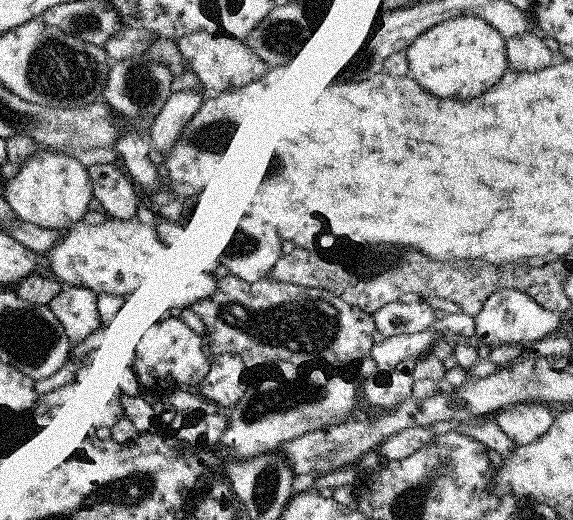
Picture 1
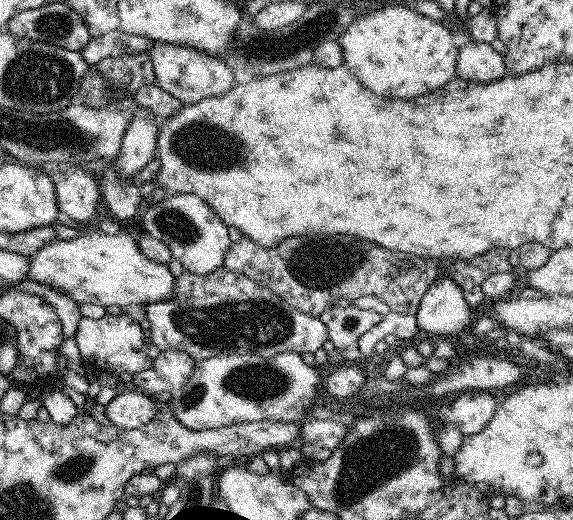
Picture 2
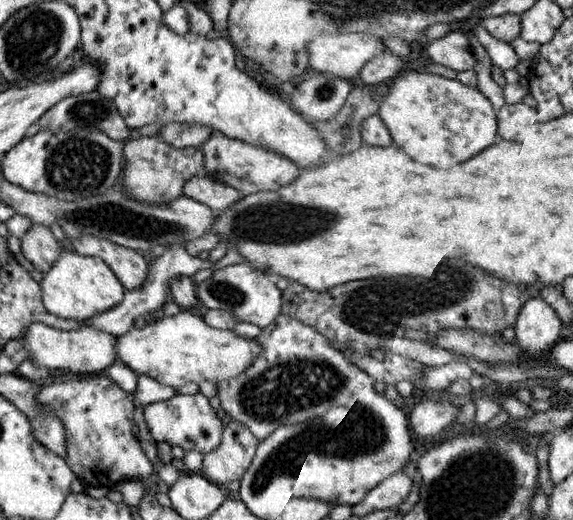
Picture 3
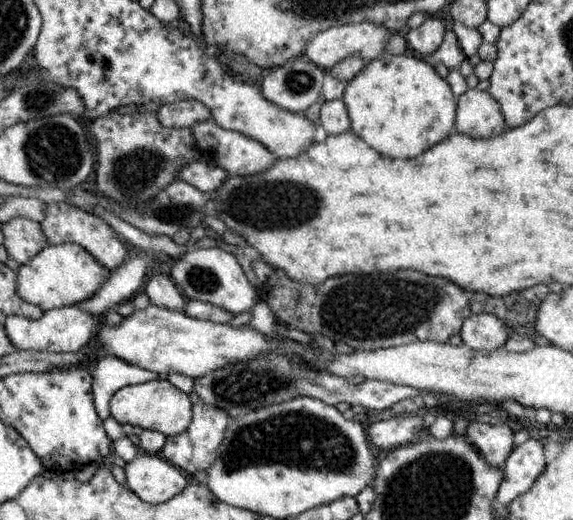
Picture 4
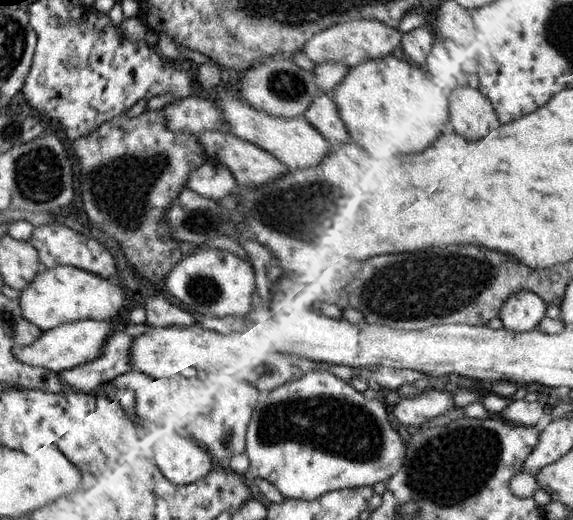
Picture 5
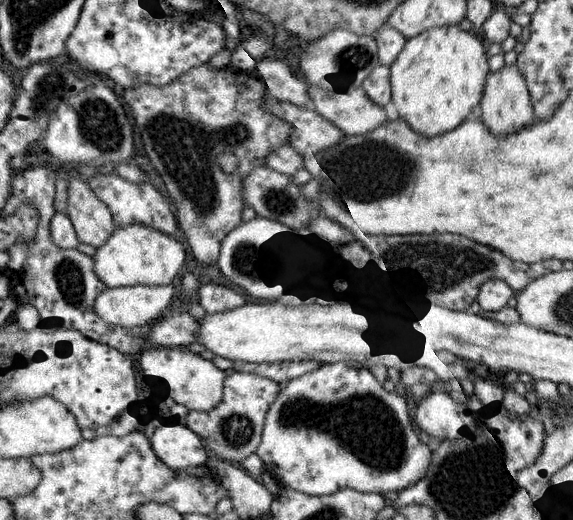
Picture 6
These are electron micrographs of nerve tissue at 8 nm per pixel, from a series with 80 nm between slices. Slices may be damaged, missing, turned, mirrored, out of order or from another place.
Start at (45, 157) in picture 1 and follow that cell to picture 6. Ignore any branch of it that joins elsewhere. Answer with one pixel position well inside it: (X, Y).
(133, 255)

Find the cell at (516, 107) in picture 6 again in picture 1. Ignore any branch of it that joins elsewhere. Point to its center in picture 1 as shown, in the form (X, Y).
(526, 53)

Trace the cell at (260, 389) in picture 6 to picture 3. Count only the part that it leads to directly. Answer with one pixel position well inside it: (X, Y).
(228, 463)

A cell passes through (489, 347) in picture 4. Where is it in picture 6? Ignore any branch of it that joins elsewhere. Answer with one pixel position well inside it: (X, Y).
(494, 294)

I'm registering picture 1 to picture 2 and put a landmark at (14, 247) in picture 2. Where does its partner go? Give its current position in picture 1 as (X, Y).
(57, 242)

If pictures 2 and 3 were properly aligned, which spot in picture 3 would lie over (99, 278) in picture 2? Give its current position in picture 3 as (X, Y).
(160, 356)

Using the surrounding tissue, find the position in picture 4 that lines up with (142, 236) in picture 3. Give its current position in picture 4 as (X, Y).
(116, 219)

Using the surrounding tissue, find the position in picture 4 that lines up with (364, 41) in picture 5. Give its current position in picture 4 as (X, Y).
(378, 42)

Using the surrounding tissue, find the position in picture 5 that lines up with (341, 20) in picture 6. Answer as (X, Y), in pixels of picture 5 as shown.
(264, 51)

